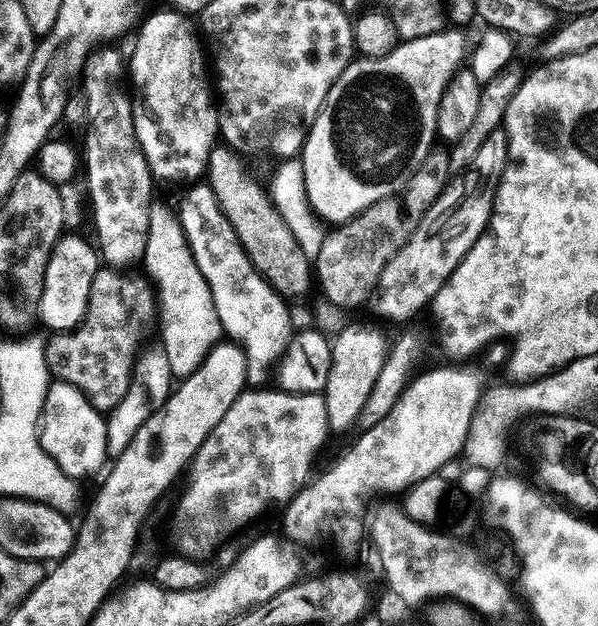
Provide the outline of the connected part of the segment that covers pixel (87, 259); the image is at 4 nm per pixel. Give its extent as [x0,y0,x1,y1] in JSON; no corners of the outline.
[36,234,100,333]

